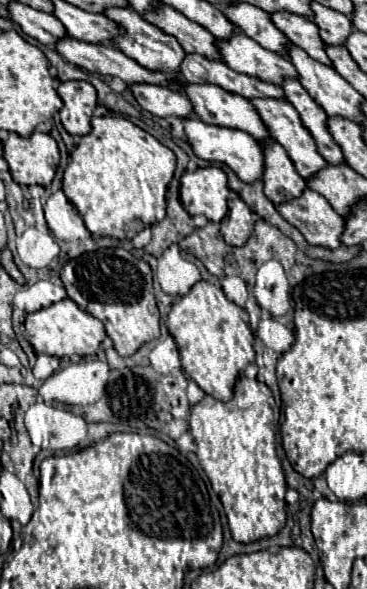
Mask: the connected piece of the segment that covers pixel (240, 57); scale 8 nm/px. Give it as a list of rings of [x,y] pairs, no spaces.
[[[233,31],[227,39],[215,37],[215,47],[221,55],[221,61],[233,71],[275,85],[279,83],[279,79],[283,79],[283,75],[291,75],[291,79],[295,79],[295,67],[291,67],[289,59],[267,51],[265,47],[259,47],[259,43],[251,43],[247,35],[241,35],[241,31]]]

